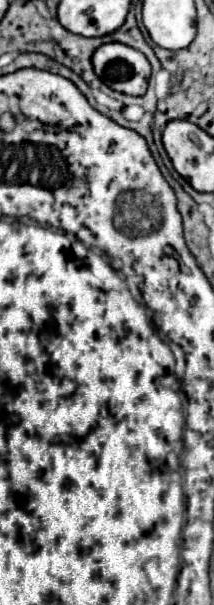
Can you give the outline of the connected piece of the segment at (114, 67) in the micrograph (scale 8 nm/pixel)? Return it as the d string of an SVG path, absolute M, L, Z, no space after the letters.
M111 42L103 44L93 56L95 74L113 90L143 96L151 76L151 64L143 52Z

